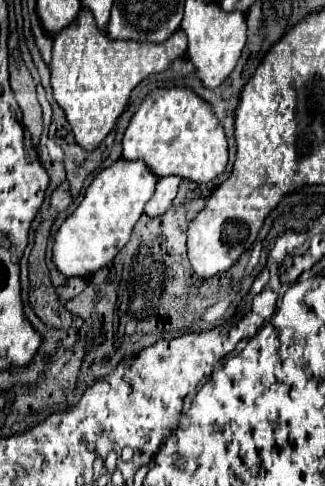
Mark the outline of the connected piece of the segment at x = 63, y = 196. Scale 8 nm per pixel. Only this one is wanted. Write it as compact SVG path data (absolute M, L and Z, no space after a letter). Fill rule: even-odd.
M57 185L55 191L51 193L49 205L51 205L51 209L55 209L55 211L65 211L65 209L71 205L71 193L69 193L69 189L63 189L61 185Z

